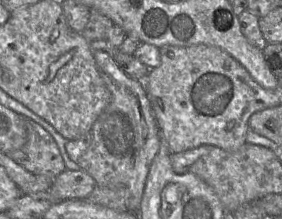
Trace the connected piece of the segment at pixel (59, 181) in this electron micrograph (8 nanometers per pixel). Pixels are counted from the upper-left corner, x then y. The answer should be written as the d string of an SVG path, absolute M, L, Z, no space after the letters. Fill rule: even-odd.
M66 169L54 178L48 193L58 201L86 199L95 185L95 180L86 171Z

